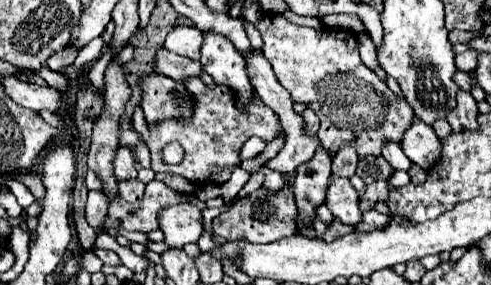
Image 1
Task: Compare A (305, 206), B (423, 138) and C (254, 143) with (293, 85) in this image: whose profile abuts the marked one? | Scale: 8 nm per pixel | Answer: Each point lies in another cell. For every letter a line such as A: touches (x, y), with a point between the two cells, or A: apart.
A: touches (326, 149)
B: touches (405, 130)
C: apart

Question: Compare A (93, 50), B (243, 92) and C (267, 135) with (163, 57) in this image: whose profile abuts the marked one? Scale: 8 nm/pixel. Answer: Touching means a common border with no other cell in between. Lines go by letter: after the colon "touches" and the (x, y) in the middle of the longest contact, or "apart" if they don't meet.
A: apart
B: touches (201, 65)
C: touches (189, 75)

